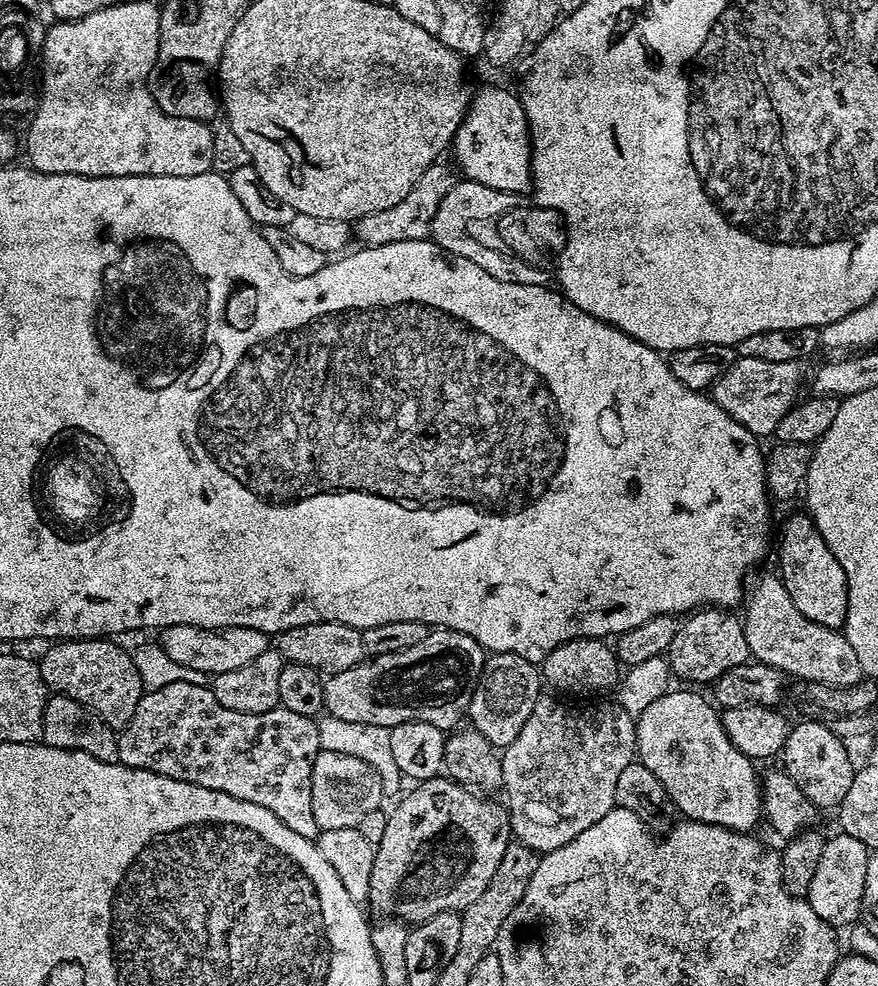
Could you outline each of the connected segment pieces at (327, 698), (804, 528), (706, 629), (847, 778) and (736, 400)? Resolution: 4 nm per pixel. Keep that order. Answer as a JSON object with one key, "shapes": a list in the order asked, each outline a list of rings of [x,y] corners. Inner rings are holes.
{"shapes":[[[[449,628],[432,630],[426,638],[422,638],[422,642],[406,650],[366,658],[350,670],[327,677],[324,680],[324,706],[327,715],[342,718],[342,722],[366,722],[370,726],[386,729],[402,722],[430,722],[430,726],[452,730],[459,725],[456,723],[460,719],[463,721],[467,717],[470,698],[478,686],[485,659],[485,648],[474,638],[461,632],[452,632]]],[[[807,514],[792,516],[781,528],[779,525],[778,536],[779,532],[780,569],[778,569],[778,575],[784,581],[790,598],[794,598],[794,606],[798,606],[798,610],[802,610],[802,614],[806,618],[810,618],[810,622],[818,622],[818,626],[826,626],[837,630],[843,629],[848,617],[848,583],[846,582],[846,574],[842,570],[842,566],[838,566],[838,558],[834,558],[834,554],[830,554],[830,546],[826,546],[822,534],[818,534],[816,523]]],[[[709,606],[703,610],[696,610],[687,617],[685,624],[681,623],[677,627],[673,641],[670,642],[666,651],[666,659],[669,668],[672,669],[672,675],[677,681],[683,682],[688,686],[700,686],[696,684],[708,684],[711,680],[716,680],[719,676],[724,676],[727,672],[732,672],[735,668],[740,668],[749,663],[750,653],[748,643],[746,642],[746,634],[744,633],[744,625],[739,615],[733,614],[731,611],[715,606]]],[[[804,720],[801,724],[793,723],[788,730],[782,753],[783,771],[806,794],[806,798],[817,809],[839,809],[842,798],[850,790],[850,782],[854,782],[857,765],[852,765],[852,756],[848,753],[849,745],[832,733],[827,723],[819,724],[816,720]]],[[[740,356],[718,378],[710,389],[710,395],[716,405],[726,414],[730,414],[746,430],[750,430],[758,438],[771,437],[775,433],[778,422],[797,403],[800,392],[801,361],[794,362],[762,362],[762,358]],[[797,395],[797,396],[796,396]]]]}

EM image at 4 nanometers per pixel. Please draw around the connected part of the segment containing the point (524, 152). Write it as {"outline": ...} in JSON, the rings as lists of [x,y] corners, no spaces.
{"outline":[[[484,88],[476,92],[452,139],[450,152],[456,155],[464,171],[463,179],[490,186],[490,190],[527,193],[532,187],[532,145],[519,95],[508,88]]]}

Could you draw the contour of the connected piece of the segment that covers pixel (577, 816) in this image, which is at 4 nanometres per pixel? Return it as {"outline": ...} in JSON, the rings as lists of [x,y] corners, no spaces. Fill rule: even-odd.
{"outline":[[[542,694],[538,698],[538,702],[534,702],[534,710],[530,714],[530,718],[526,718],[526,726],[522,726],[522,734],[518,734],[518,738],[514,738],[514,742],[510,742],[510,746],[503,749],[500,756],[502,774],[504,775],[503,795],[505,797],[508,796],[506,807],[508,821],[512,823],[512,835],[519,843],[530,846],[538,854],[553,852],[558,850],[558,846],[566,846],[566,842],[578,838],[578,834],[582,834],[582,830],[587,830],[589,826],[594,826],[594,822],[598,822],[598,818],[602,818],[611,810],[616,802],[614,786],[618,786],[618,774],[622,774],[622,770],[626,770],[626,766],[630,766],[637,759],[637,721],[629,712],[622,710],[620,703],[612,701],[611,704],[610,701],[604,700],[601,704],[571,704],[568,700],[559,700],[559,695],[552,695],[554,696]]]}

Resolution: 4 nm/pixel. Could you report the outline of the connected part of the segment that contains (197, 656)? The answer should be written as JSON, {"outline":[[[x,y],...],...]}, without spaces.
{"outline":[[[166,626],[159,629],[158,643],[160,648],[178,666],[186,666],[186,670],[194,670],[198,674],[206,674],[211,678],[218,674],[226,674],[226,670],[239,670],[242,666],[250,666],[258,654],[269,651],[269,633],[262,630],[250,630],[246,626],[233,628],[199,628],[198,626]]]}

